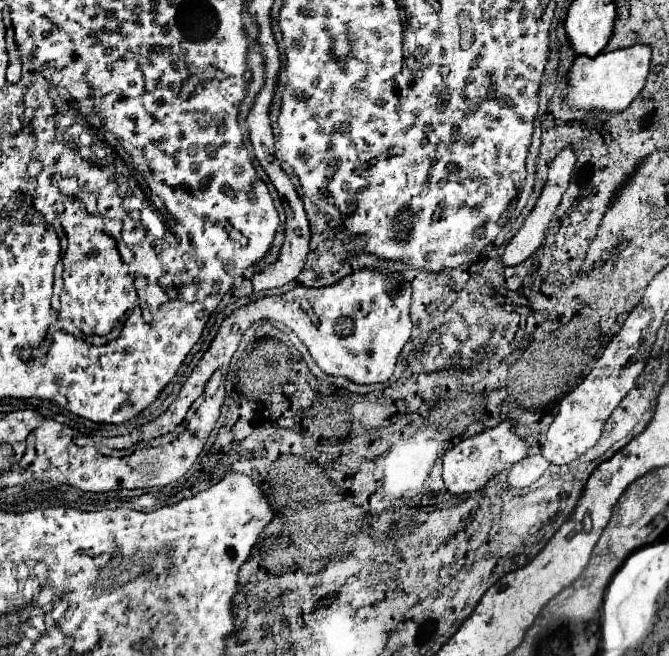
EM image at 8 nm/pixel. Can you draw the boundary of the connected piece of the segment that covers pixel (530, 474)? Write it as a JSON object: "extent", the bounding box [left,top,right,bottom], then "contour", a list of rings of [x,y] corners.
{"extent":[508,454,550,488],"contour":[[[532,454],[510,468],[508,484],[512,488],[528,488],[548,470],[548,466],[550,466],[550,462],[542,454]]]}

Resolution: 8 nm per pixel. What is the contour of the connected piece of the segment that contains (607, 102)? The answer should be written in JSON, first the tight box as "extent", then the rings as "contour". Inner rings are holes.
{"extent":[566,44,652,112],"contour":[[[634,44],[634,46],[628,46],[628,48],[604,52],[604,54],[598,54],[594,58],[578,56],[570,74],[568,74],[568,88],[566,88],[568,106],[576,108],[576,110],[584,108],[584,110],[608,110],[608,112],[620,112],[620,110],[628,108],[630,102],[644,88],[644,82],[646,82],[648,70],[650,70],[650,58],[652,58],[652,50],[646,44]]]}

